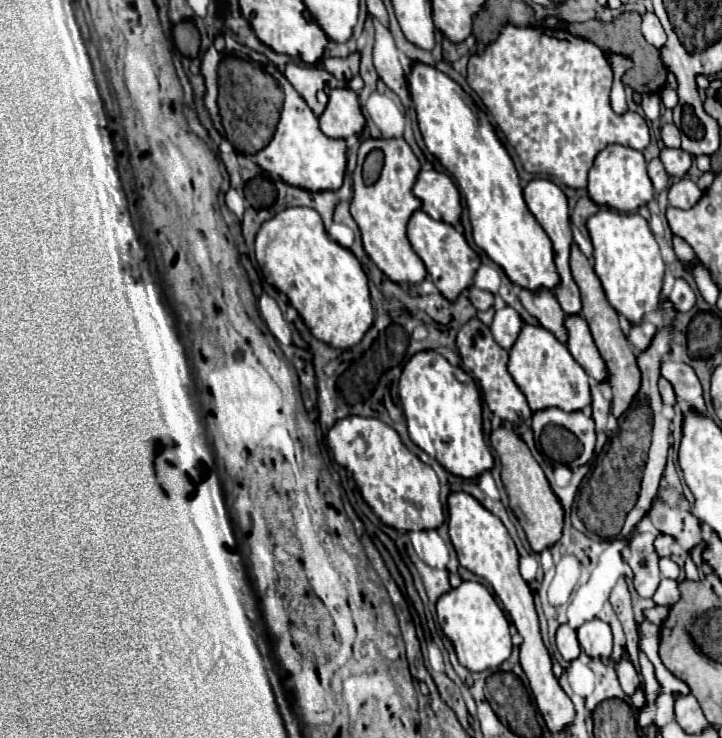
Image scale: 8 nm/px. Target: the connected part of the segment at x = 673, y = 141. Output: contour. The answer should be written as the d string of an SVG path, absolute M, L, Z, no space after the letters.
M674 123L664 125L662 131L660 131L660 137L662 137L666 147L680 147L680 131L678 131L678 127Z

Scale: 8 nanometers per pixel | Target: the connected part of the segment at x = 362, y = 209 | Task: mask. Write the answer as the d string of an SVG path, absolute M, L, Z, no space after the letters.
M366 139L358 149L358 161L362 163L364 157L372 149L384 151L384 167L372 185L364 185L364 181L354 181L352 185L352 203L350 213L360 227L362 243L370 259L396 283L404 283L408 287L420 283L426 277L426 267L422 259L414 253L408 237L406 237L406 223L410 215L420 209L422 201L412 193L416 177L420 173L420 161L412 153L410 145L404 139Z

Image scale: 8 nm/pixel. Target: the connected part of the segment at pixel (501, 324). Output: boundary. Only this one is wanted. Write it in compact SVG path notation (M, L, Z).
M504 307L504 309L496 311L492 327L490 327L490 331L494 335L494 341L500 347L504 347L506 351L514 345L520 329L522 329L522 319L512 307Z

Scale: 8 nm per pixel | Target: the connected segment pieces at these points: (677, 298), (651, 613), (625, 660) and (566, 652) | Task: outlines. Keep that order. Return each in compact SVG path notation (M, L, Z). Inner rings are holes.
M676 279L674 289L672 289L668 299L670 299L670 303L674 303L674 307L678 307L678 313L690 311L694 307L694 303L696 303L694 291L690 289L690 285L684 279Z
M652 607L652 609L646 609L646 611L644 611L644 615L646 615L646 619L648 619L650 623L660 625L660 623L666 619L668 611L666 611L664 607Z
M624 655L618 663L614 663L614 667L616 667L618 679L620 679L620 687L624 689L626 695L632 695L632 693L636 691L636 687L640 685L640 675L638 675L638 671L634 669L630 657Z
M560 625L556 631L556 645L558 651L562 653L562 657L566 661L574 661L580 655L580 645L578 645L578 637L576 631L568 625Z

